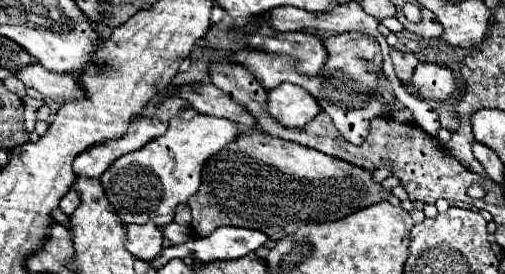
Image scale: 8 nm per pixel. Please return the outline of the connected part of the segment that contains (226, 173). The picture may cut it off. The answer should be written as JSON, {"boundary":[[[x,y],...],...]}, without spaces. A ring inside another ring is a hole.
{"boundary":[[[244,131],[238,135],[236,141],[226,145],[220,153],[212,155],[202,173],[202,185],[198,193],[194,193],[188,199],[188,205],[192,207],[192,231],[198,237],[208,237],[212,231],[224,225],[232,227],[248,227],[248,229],[260,229],[262,233],[268,233],[270,239],[282,239],[286,235],[292,235],[298,227],[306,223],[324,223],[324,221],[338,221],[346,215],[352,215],[368,205],[380,203],[390,199],[392,193],[382,187],[382,183],[376,183],[372,179],[370,169],[362,169],[358,165],[352,165],[348,161],[336,159],[332,155],[324,155],[316,149],[296,145],[292,141],[284,141],[278,137],[272,137],[268,133],[252,133]]]}

